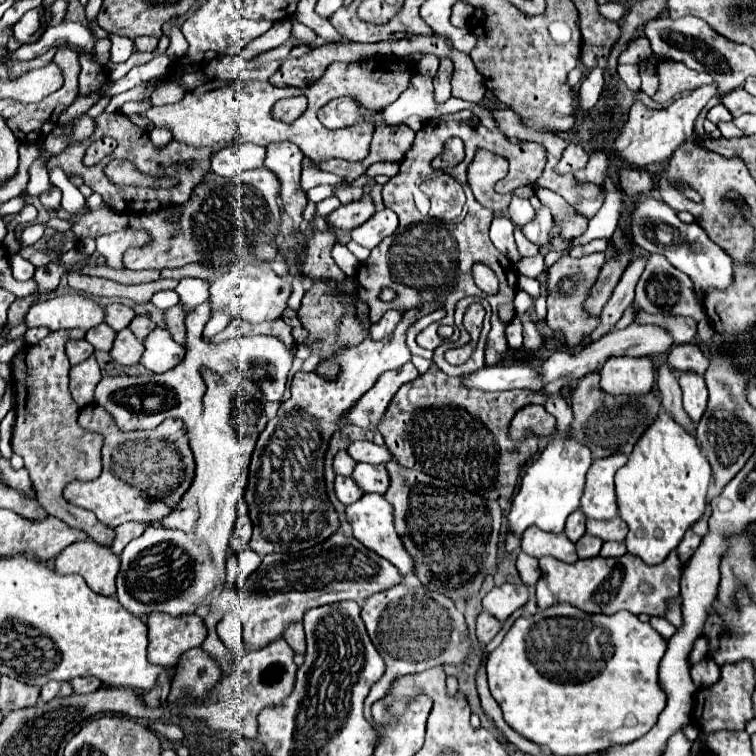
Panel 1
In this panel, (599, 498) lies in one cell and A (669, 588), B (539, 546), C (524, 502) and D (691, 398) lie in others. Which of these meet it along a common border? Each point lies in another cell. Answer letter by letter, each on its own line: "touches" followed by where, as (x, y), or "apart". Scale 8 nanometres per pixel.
A: apart
B: apart
C: touches (584, 484)
D: apart

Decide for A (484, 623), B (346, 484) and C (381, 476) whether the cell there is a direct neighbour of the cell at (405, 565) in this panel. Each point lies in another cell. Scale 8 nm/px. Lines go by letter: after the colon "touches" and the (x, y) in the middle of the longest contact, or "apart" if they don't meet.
A: apart
B: touches (355, 500)
C: touches (374, 492)

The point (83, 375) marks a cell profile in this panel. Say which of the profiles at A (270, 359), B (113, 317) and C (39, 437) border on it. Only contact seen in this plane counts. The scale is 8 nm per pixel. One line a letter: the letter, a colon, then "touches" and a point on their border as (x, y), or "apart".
A: touches (95, 388)
B: apart
C: touches (70, 392)

